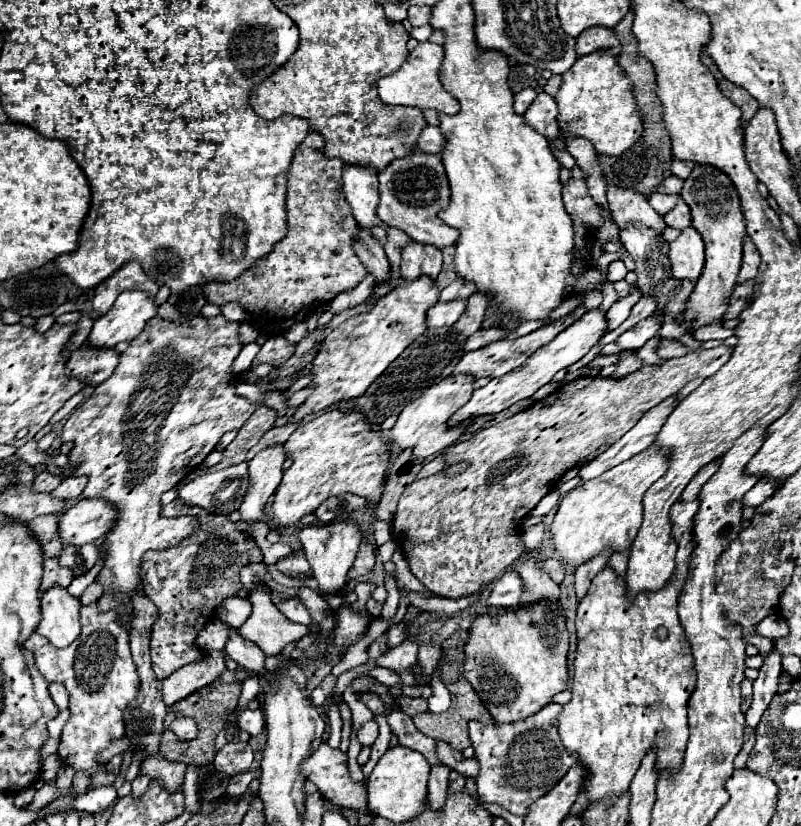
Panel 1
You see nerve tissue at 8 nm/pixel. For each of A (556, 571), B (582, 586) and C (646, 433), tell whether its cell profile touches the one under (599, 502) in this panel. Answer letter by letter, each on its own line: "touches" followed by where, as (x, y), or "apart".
A: touches (562, 562)
B: touches (589, 561)
C: touches (618, 464)

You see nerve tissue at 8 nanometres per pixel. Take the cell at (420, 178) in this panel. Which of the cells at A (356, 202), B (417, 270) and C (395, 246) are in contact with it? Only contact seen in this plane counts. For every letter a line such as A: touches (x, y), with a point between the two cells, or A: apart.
A: touches (379, 199)
B: touches (425, 243)
C: touches (400, 229)

